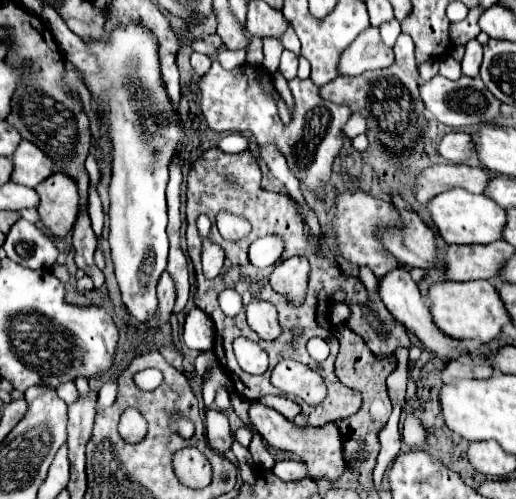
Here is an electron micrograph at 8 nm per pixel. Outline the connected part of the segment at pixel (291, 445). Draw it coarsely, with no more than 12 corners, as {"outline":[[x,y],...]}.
{"outline":[[250,404],[248,420],[270,446],[298,454],[312,480],[348,472],[336,422],[296,426]]}

